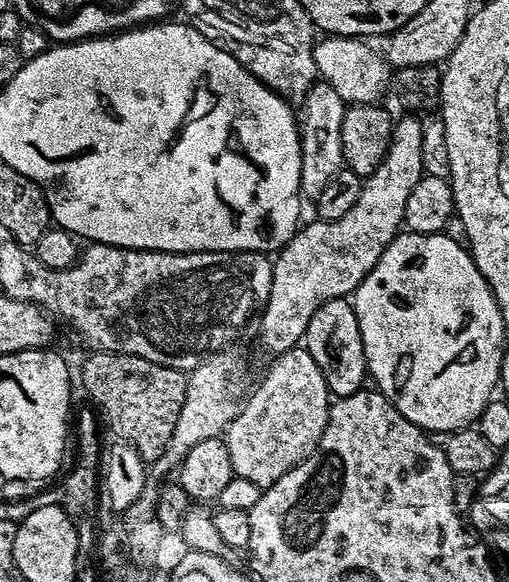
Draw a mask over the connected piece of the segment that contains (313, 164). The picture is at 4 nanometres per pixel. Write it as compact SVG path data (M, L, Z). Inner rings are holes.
M324 82L314 83L305 95L303 109L305 113L299 116L299 131L301 134L301 183L300 195L306 201L316 202L319 194L323 194L327 182L336 172L341 171L343 158L343 114L347 103L335 92L331 85Z

